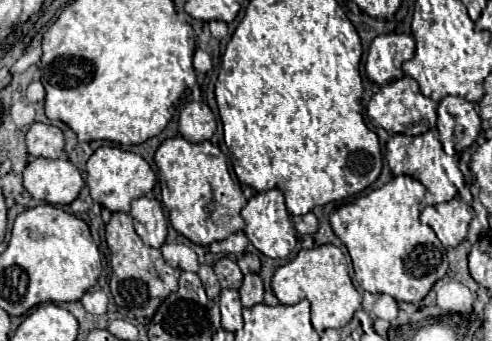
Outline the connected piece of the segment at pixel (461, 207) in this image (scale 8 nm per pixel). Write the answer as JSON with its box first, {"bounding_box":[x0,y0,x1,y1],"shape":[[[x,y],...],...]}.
{"bounding_box":[419,198,472,248],"shape":[[[454,198],[444,204],[425,207],[419,219],[423,225],[430,226],[436,232],[444,248],[454,248],[466,238],[472,216],[472,206],[460,198]]]}

